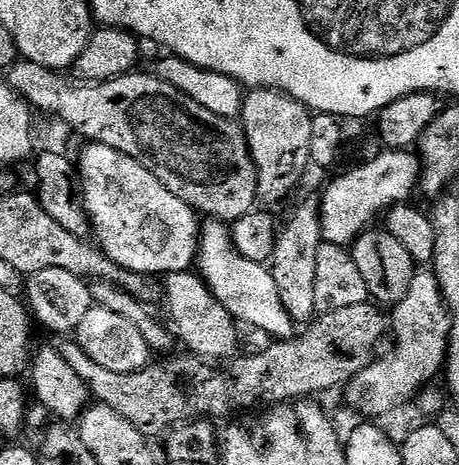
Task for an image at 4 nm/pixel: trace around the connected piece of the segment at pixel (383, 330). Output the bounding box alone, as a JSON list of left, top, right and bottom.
[58,303,389,439]

